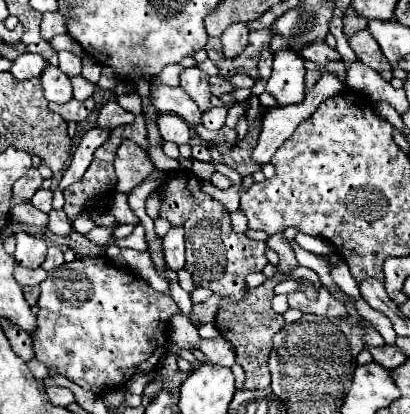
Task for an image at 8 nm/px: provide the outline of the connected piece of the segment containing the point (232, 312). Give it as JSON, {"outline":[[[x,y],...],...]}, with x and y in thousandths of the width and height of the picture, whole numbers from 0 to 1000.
{"outline":[[[673,563],[663,572],[654,572],[649,587],[663,606],[678,611],[683,635],[673,640],[673,664],[663,674],[654,674],[644,688],[624,693],[624,698],[605,698],[600,722],[590,732],[561,732],[561,727],[537,727],[532,732],[532,751],[527,751],[527,771],[522,785],[532,790],[537,809],[546,819],[556,819],[571,833],[576,848],[576,877],[590,882],[595,901],[600,901],[600,940],[654,940],[659,935],[659,891],[654,891],[654,857],[663,843],[663,809],[678,804],[693,790],[693,766],[668,756],[659,742],[659,727],[668,717],[668,693],[712,659],[712,650],[727,645],[727,630],[717,621],[717,601],[712,592],[698,582],[698,572],[688,563]]]}

